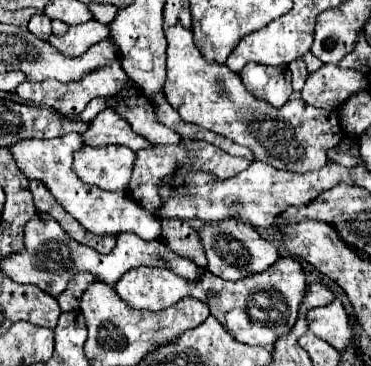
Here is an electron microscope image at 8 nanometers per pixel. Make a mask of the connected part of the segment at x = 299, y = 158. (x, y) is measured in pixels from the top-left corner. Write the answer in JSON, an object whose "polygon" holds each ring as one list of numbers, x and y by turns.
{"polygon":[[173,26,165,30,165,38,167,38,167,78,163,84,163,92,165,92,165,98,171,102,171,106,179,112,179,116,185,122,199,124,241,146,247,146,255,154,255,160,271,162,271,166,279,170,311,172,311,170,323,168,329,162,325,156,327,148,337,146,343,138,343,130,341,130,337,112,309,106,301,98,289,100,283,108,273,110,269,104,265,104,265,100,257,100,255,96,251,96,247,88,243,86,241,78,235,72,231,72,225,64,207,64,195,46,191,30]]}

